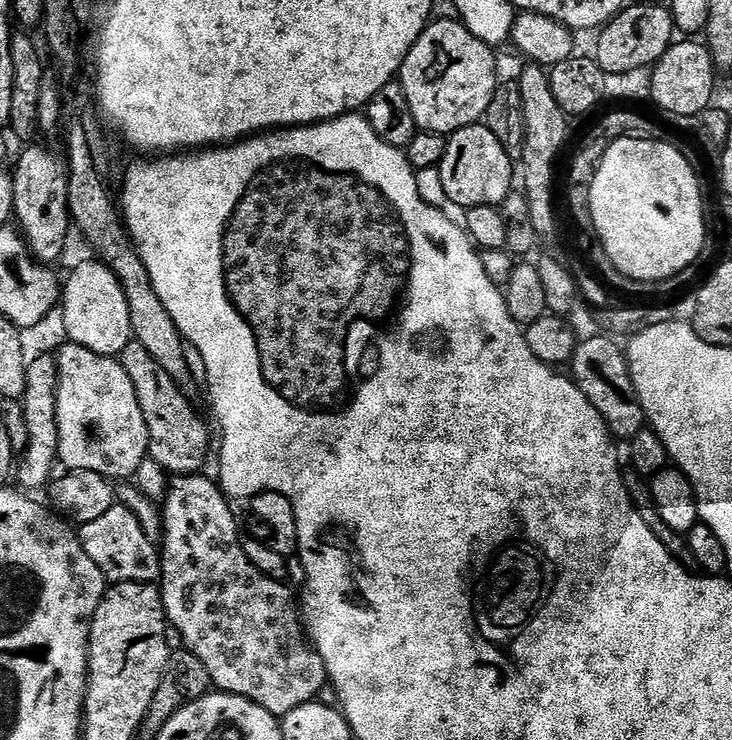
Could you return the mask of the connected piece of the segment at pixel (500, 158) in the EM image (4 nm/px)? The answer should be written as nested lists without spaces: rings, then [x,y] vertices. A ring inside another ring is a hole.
[[[483,123],[471,124],[471,126],[468,128],[459,128],[457,132],[451,133],[451,135],[447,137],[447,141],[448,145],[446,146],[446,154],[444,155],[444,157],[442,158],[442,162],[438,166],[440,169],[442,184],[445,187],[445,194],[447,196],[447,199],[451,201],[452,204],[453,202],[456,203],[457,206],[460,207],[460,210],[467,210],[472,207],[490,207],[503,205],[504,200],[507,198],[508,194],[513,191],[514,188],[514,186],[512,186],[512,164],[514,168],[514,160],[513,157],[512,160],[510,157],[508,157],[511,156],[509,149],[505,148],[502,142],[500,142],[498,138],[496,138],[490,131],[490,129],[485,127]]]

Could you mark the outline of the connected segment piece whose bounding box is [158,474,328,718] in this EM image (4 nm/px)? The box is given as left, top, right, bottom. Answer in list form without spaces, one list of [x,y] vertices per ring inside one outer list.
[[[173,475],[169,479],[168,493],[164,496],[164,504],[162,500],[163,535],[162,543],[158,548],[162,579],[159,581],[158,587],[160,600],[164,604],[164,614],[167,623],[178,628],[184,640],[183,647],[187,651],[193,652],[202,662],[202,666],[206,666],[208,671],[207,679],[209,681],[212,680],[211,687],[215,691],[229,692],[235,696],[241,696],[258,706],[262,706],[262,710],[266,710],[271,716],[283,718],[290,710],[294,710],[303,704],[311,704],[317,699],[319,690],[328,680],[328,671],[322,662],[322,658],[316,653],[316,649],[312,647],[309,637],[305,633],[302,616],[298,611],[297,597],[296,600],[292,597],[292,592],[287,588],[289,586],[287,583],[262,574],[252,565],[250,558],[246,558],[242,536],[236,533],[236,516],[232,513],[231,506],[233,507],[233,505],[230,503],[229,497],[224,495],[224,491],[221,490],[219,483],[215,479],[207,480],[202,475]]]

